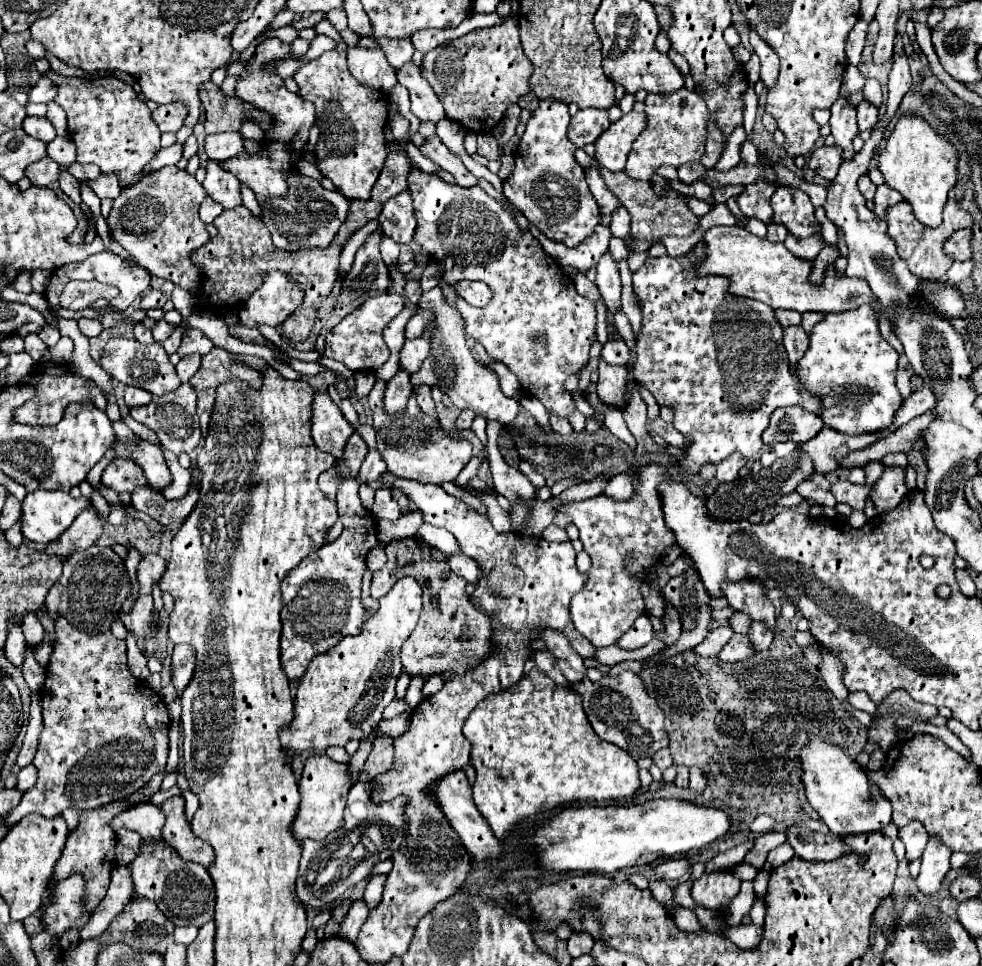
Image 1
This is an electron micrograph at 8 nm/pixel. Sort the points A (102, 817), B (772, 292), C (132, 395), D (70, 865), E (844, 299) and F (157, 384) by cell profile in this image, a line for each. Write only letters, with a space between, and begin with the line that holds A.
A D
B E
C
F

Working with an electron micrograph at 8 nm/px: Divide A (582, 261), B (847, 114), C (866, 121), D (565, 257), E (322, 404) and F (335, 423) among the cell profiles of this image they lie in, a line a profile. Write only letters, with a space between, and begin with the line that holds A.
A D
B
C
E F

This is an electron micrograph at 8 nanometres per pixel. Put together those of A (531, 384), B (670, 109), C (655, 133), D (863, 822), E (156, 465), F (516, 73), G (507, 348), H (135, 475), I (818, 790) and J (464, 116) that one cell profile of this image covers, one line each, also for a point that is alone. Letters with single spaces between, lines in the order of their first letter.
A G
B C
D I
E
F J
H

